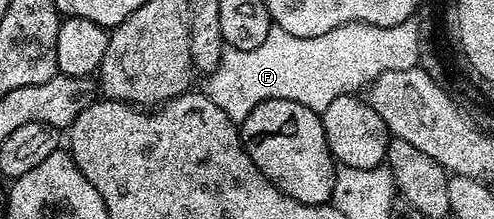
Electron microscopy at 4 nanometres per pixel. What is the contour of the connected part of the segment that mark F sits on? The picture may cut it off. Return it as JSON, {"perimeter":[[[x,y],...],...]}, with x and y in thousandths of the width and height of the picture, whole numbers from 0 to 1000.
{"perimeter":[[[840,91],[794,119],[709,100],[632,174],[593,164],[551,110],[545,164],[520,219],[453,224],[435,320],[417,342],[415,425],[455,530],[490,566],[504,511],[536,457],[593,457],[650,511],[682,438],[733,416],[779,329],[838,320],[846,301],[848,110]]]}

